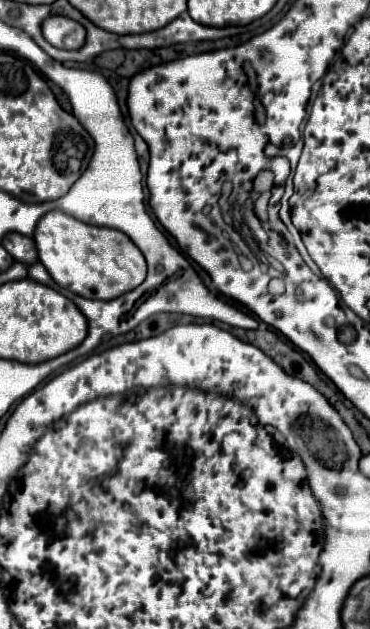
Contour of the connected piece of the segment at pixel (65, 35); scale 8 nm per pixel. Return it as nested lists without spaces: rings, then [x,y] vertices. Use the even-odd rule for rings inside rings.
[[[48,16],[42,22],[44,38],[60,50],[80,50],[86,44],[86,28],[66,16]]]

